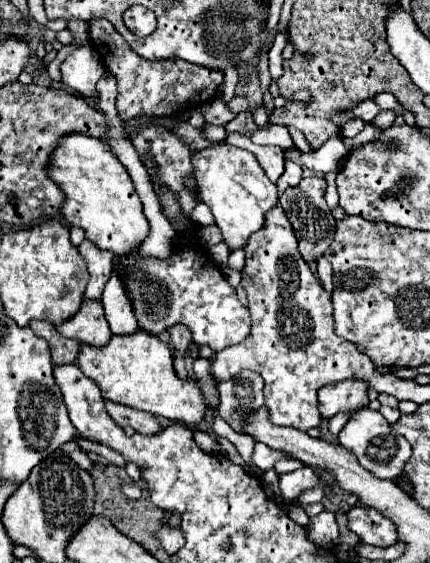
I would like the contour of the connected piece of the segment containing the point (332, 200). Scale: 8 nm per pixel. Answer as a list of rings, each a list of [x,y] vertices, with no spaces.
[[[326,174],[324,176],[328,180],[328,188],[326,188],[326,204],[330,210],[334,210],[338,206],[338,192],[336,192],[336,184],[334,184],[334,178],[336,174]]]

